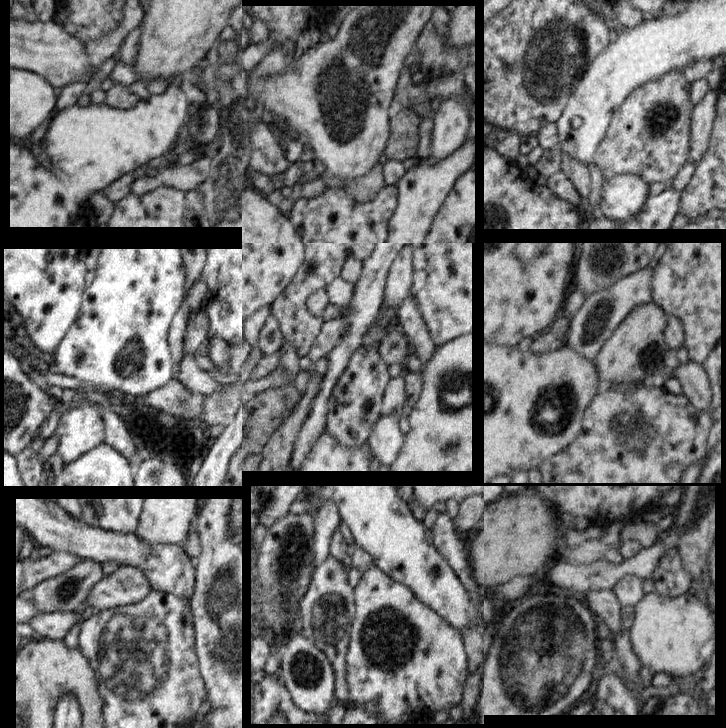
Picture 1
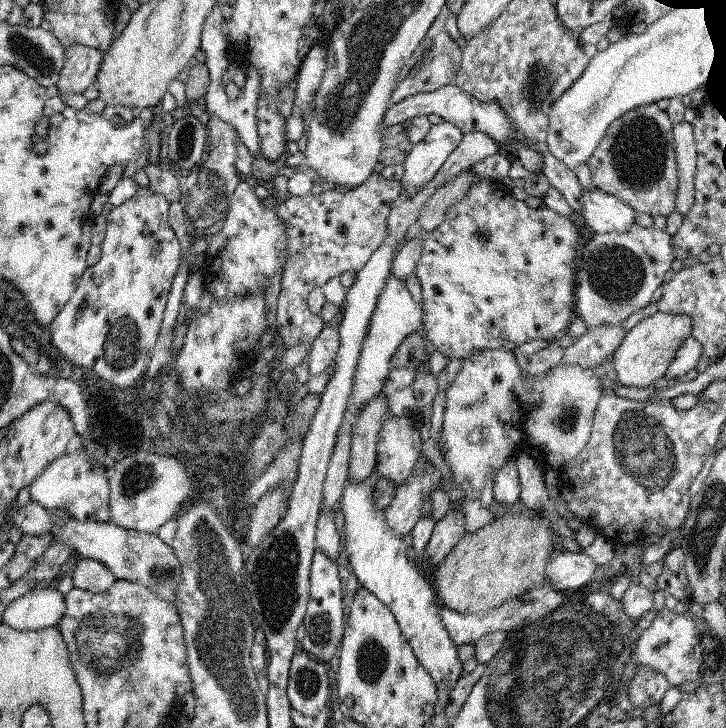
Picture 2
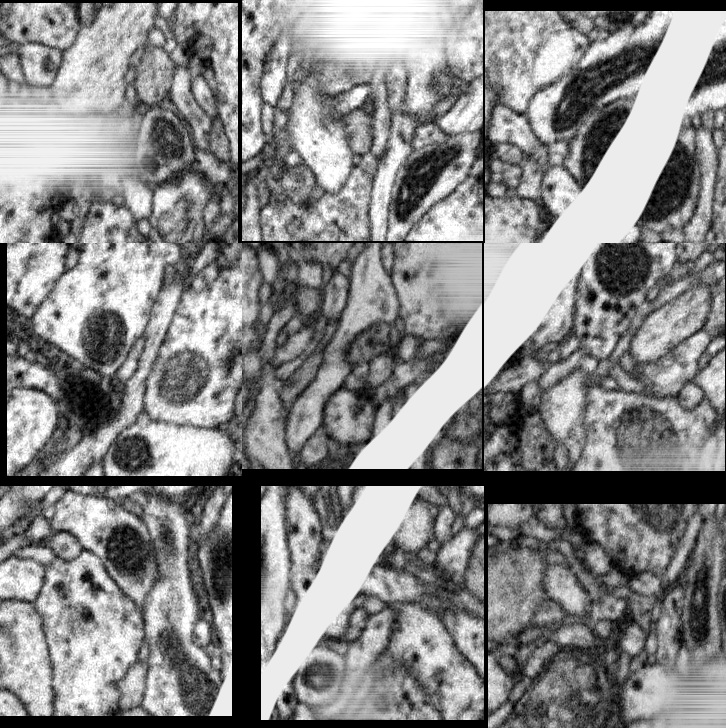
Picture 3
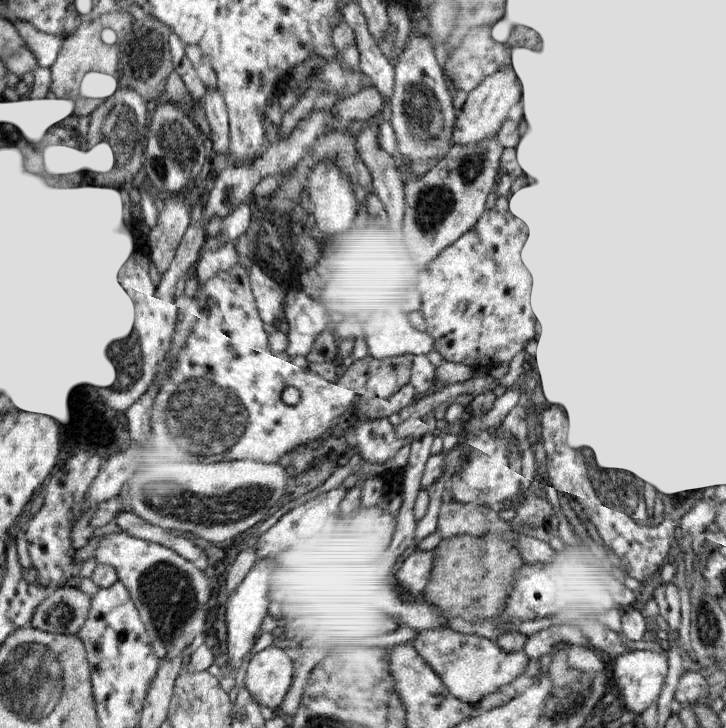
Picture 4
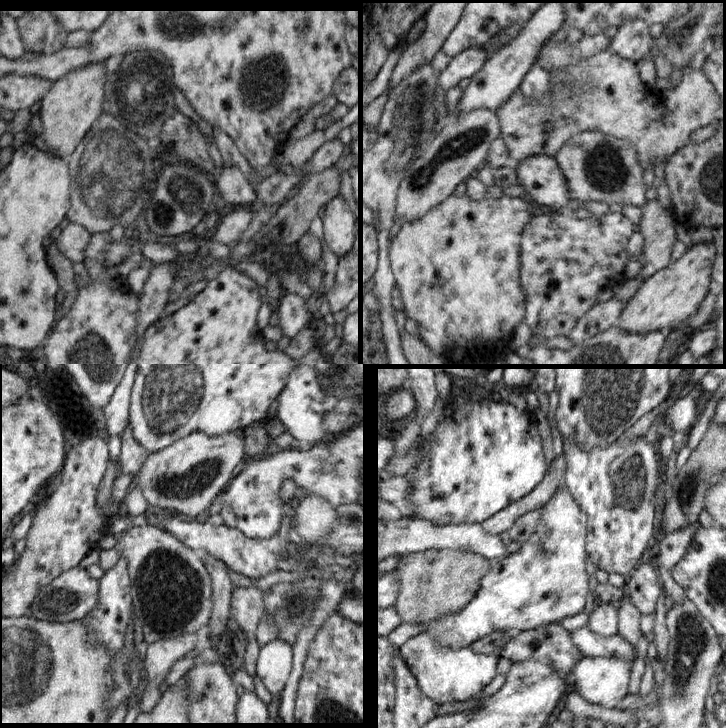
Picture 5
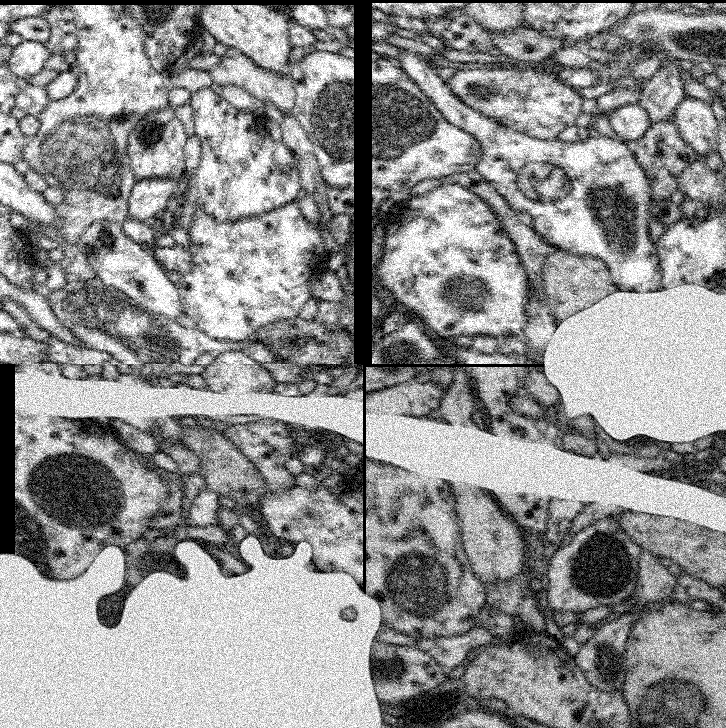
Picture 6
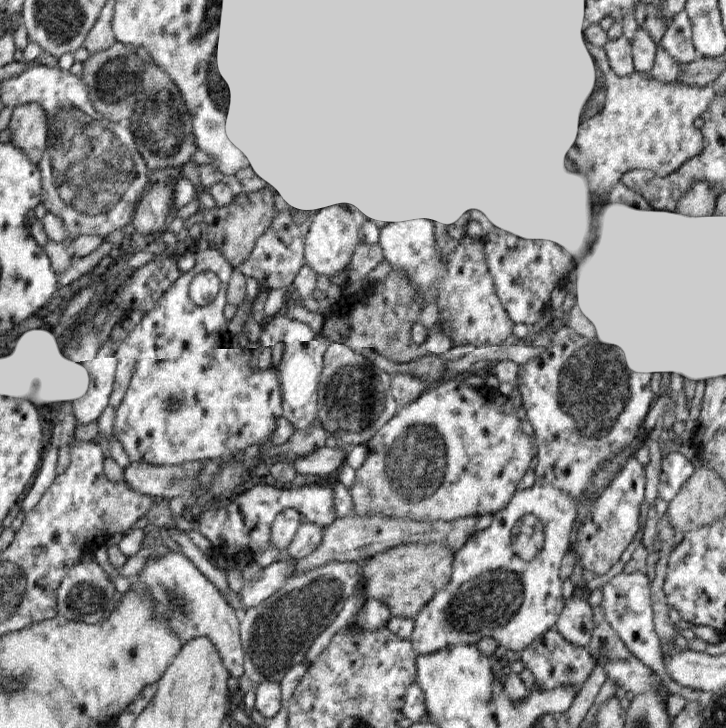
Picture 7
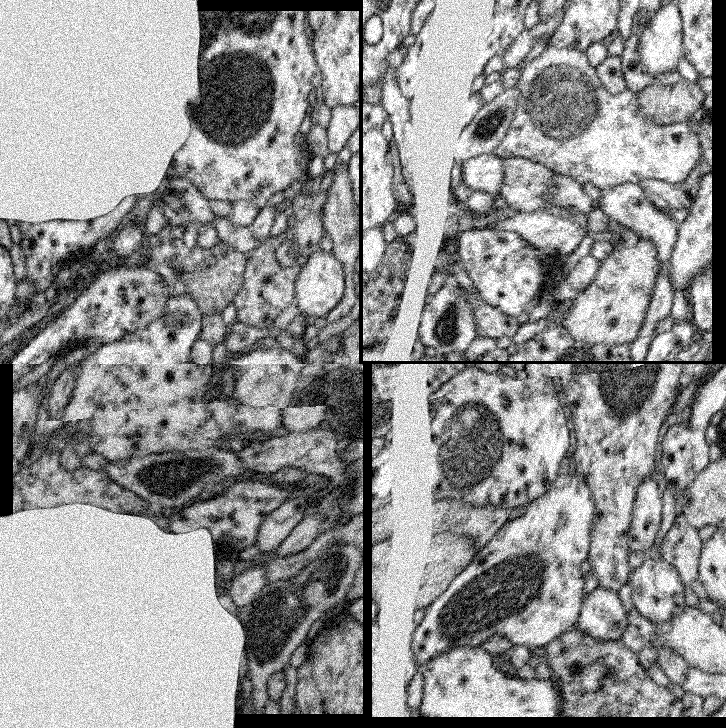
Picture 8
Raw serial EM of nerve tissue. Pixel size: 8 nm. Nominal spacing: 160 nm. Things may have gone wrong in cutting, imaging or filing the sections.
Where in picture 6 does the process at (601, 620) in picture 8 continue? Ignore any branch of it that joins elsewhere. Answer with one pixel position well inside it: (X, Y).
(630, 121)

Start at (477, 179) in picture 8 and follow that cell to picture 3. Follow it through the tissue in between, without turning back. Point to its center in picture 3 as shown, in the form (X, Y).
(563, 196)

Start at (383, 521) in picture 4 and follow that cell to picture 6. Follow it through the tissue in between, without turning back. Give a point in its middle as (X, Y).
(541, 385)

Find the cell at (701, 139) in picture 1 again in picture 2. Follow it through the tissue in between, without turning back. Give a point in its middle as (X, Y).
(684, 143)

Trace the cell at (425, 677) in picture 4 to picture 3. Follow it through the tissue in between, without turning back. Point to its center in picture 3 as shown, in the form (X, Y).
(456, 691)

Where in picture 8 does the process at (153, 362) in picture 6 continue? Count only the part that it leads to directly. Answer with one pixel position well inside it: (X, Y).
(369, 167)

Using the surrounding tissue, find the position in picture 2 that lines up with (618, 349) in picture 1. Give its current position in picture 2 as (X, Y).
(635, 361)

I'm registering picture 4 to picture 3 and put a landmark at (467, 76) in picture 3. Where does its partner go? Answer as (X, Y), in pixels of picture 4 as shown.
(468, 94)

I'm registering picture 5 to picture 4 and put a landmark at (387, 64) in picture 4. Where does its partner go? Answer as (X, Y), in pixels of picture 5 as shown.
(393, 71)

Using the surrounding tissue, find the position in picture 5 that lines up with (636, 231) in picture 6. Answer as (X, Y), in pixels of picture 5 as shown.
(480, 632)

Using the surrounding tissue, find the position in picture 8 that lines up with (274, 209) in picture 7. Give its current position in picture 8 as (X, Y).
(269, 249)

